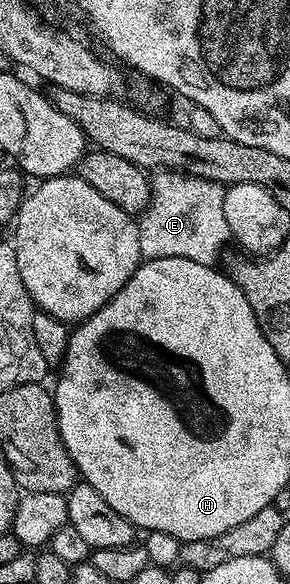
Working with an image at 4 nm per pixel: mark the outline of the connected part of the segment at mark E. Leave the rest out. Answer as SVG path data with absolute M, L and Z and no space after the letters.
M173 169L155 172L150 177L150 202L146 204L146 210L137 218L138 238L143 258L175 257L214 265L218 257L218 241L228 241L231 238L230 228L227 227L227 220L222 210L223 192L223 186L218 182L194 177L190 173L176 173Z

